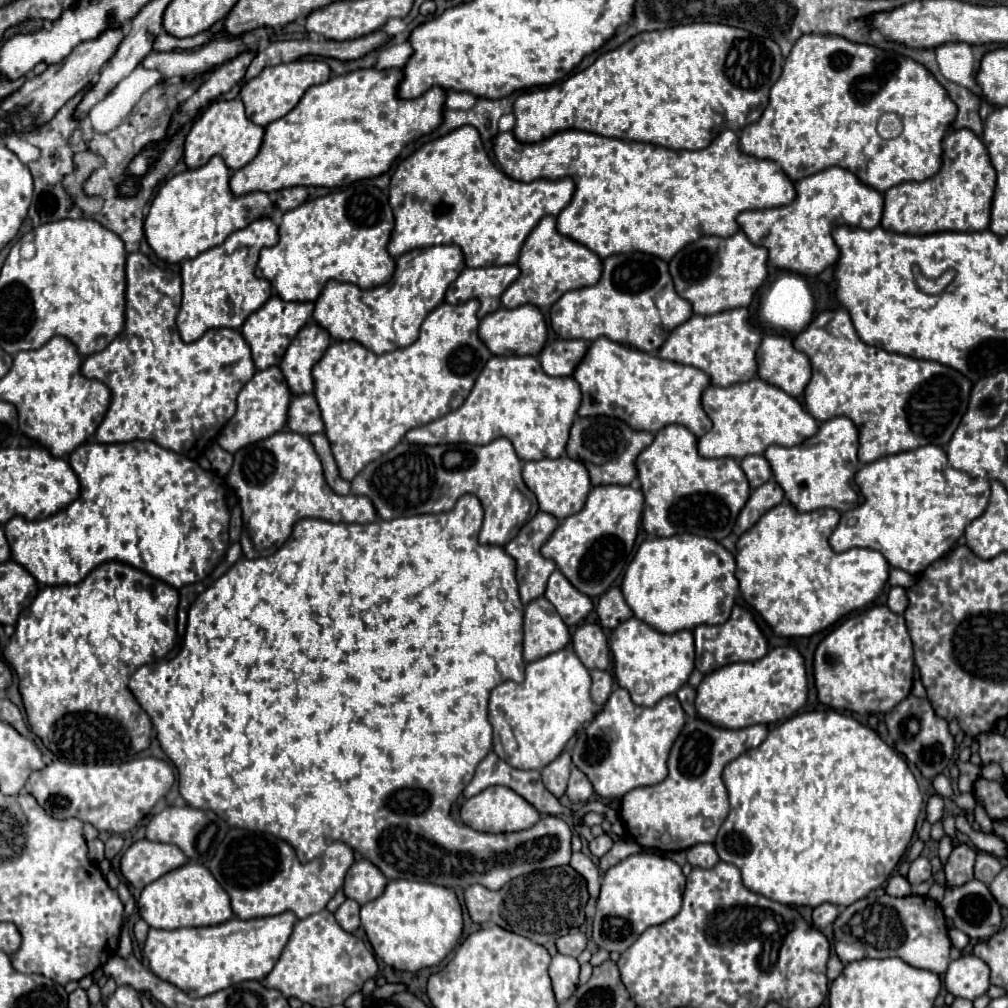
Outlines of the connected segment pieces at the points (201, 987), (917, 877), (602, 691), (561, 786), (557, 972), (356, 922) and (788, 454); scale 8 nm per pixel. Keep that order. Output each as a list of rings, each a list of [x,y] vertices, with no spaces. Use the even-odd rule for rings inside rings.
[[[284,912],[270,918],[232,918],[224,924],[204,928],[150,928],[144,942],[144,956],[160,980],[178,986],[190,996],[208,996],[244,980],[262,980],[280,958],[294,922],[296,916]]]
[[[918,856],[912,864],[910,864],[910,872],[908,872],[908,882],[910,884],[920,884],[924,880],[932,878],[930,872],[930,862],[924,856]]]
[[[590,670],[590,676],[592,676],[590,696],[592,696],[594,704],[602,706],[614,688],[614,678],[608,670]]]
[[[562,752],[554,762],[550,762],[544,770],[542,770],[542,782],[544,786],[556,796],[560,798],[566,790],[568,784],[568,776],[570,776],[570,768],[572,768],[572,760],[568,752]]]
[[[556,954],[552,958],[550,980],[552,980],[552,988],[558,1004],[568,1000],[574,994],[578,986],[578,972],[580,972],[580,964],[576,962],[576,958],[564,956],[564,954]]]
[[[346,900],[338,910],[336,910],[336,920],[338,924],[346,930],[346,932],[356,932],[356,928],[360,926],[360,904],[356,900]]]
[[[836,416],[820,424],[818,432],[808,438],[806,442],[784,448],[784,446],[770,446],[764,452],[764,458],[770,462],[774,470],[774,480],[784,490],[784,498],[798,510],[798,512],[812,512],[820,508],[834,508],[838,512],[852,510],[860,504],[860,492],[854,482],[856,458],[858,452],[858,430],[854,422],[846,416]]]

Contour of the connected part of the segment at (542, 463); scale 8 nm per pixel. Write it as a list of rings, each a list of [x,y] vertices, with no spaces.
[[[560,456],[556,460],[544,458],[538,462],[526,462],[522,470],[522,478],[526,486],[536,494],[540,510],[552,514],[558,520],[564,520],[582,510],[586,496],[590,492],[590,478],[582,462],[576,462],[568,456]]]

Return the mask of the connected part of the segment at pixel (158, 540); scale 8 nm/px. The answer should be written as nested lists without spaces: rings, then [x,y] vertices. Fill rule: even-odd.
[[[144,440],[128,444],[86,442],[70,454],[68,462],[80,480],[80,496],[72,504],[44,520],[26,522],[16,516],[4,524],[12,560],[24,566],[40,584],[78,584],[102,562],[118,560],[154,578],[162,578],[162,582],[174,588],[182,588],[204,580],[224,558],[230,512],[226,506],[226,486],[214,472],[202,470],[194,460]]]

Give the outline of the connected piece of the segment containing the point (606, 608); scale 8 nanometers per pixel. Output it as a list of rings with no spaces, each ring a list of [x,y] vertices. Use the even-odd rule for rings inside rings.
[[[616,586],[600,596],[596,612],[598,612],[602,628],[606,628],[606,630],[614,630],[620,622],[624,622],[626,618],[632,616],[632,610],[628,608],[620,588],[616,588]]]

